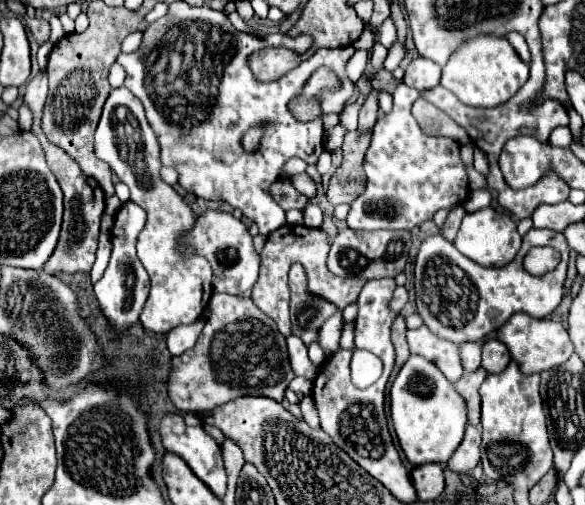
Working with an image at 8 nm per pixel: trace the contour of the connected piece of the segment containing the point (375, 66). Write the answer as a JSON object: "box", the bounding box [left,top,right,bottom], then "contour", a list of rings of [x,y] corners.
{"box":[367,42,387,84],"contour":[[[377,42],[377,44],[373,46],[373,50],[371,50],[371,76],[367,78],[369,84],[375,80],[377,72],[383,68],[383,60],[385,60],[385,56],[387,56],[387,48],[385,48],[383,44]]]}

